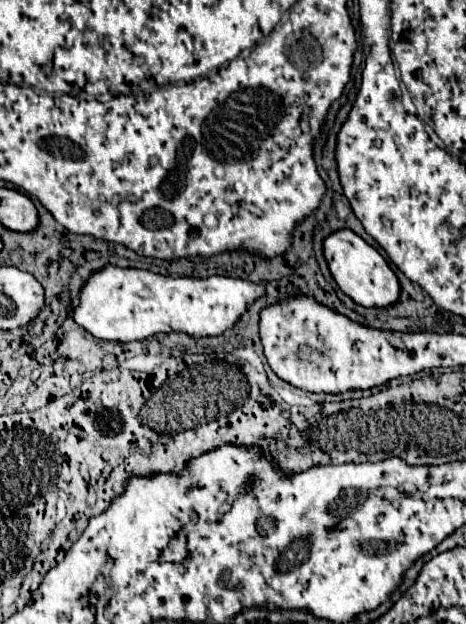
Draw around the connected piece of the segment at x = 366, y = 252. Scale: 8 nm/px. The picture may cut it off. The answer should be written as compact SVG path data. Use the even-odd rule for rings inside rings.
M338 230L338 234L330 234L330 238L324 240L324 256L336 284L356 304L364 308L390 308L400 300L400 284L388 262L352 230Z

